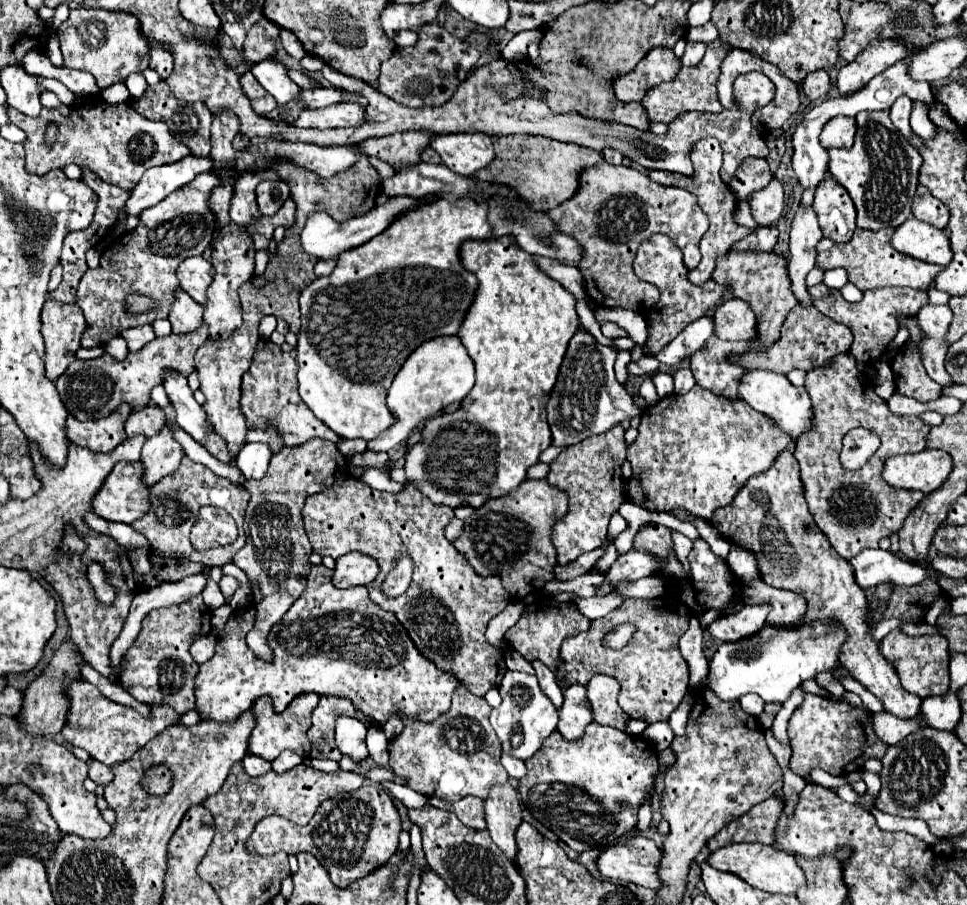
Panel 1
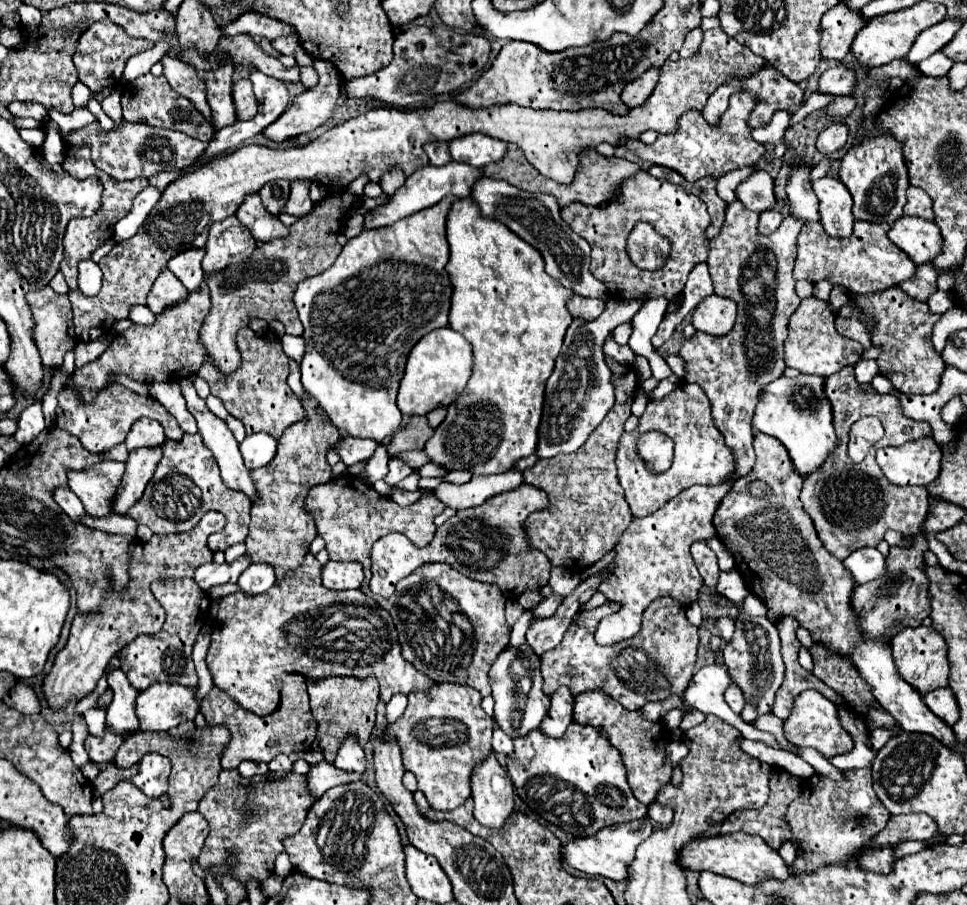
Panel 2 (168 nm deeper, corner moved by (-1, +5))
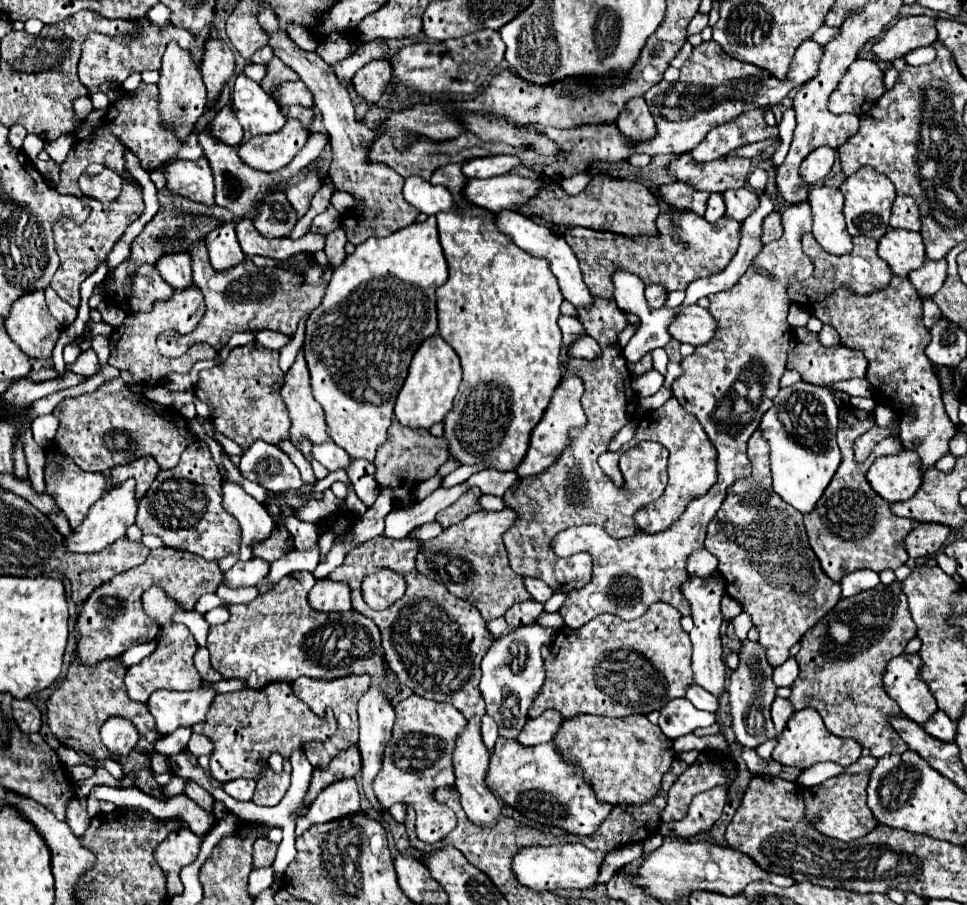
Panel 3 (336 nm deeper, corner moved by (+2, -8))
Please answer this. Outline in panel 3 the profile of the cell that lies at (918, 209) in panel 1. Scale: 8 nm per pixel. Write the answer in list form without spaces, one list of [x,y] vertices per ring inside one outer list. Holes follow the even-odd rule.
[[[898,196],[894,200],[890,226],[892,228],[906,228],[906,230],[920,232],[920,212],[918,212],[918,206],[916,206],[916,202],[912,198]]]

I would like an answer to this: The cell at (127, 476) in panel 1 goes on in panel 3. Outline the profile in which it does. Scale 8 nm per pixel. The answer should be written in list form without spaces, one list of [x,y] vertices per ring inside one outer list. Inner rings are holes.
[[[72,458],[46,462],[46,490],[52,494],[60,510],[68,516],[70,526],[76,530],[84,514],[106,492],[108,478],[100,472],[80,470]]]

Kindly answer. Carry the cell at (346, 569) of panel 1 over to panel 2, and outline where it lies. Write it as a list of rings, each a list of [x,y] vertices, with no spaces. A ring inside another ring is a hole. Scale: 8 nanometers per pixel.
[[[327,561],[321,569],[321,581],[327,589],[359,589],[363,581],[363,567],[359,563]]]

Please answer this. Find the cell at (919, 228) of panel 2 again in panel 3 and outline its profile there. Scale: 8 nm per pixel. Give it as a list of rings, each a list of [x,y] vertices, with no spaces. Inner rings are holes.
[[[888,230],[878,242],[878,256],[890,264],[896,276],[908,278],[912,270],[926,262],[924,240],[918,232]]]

